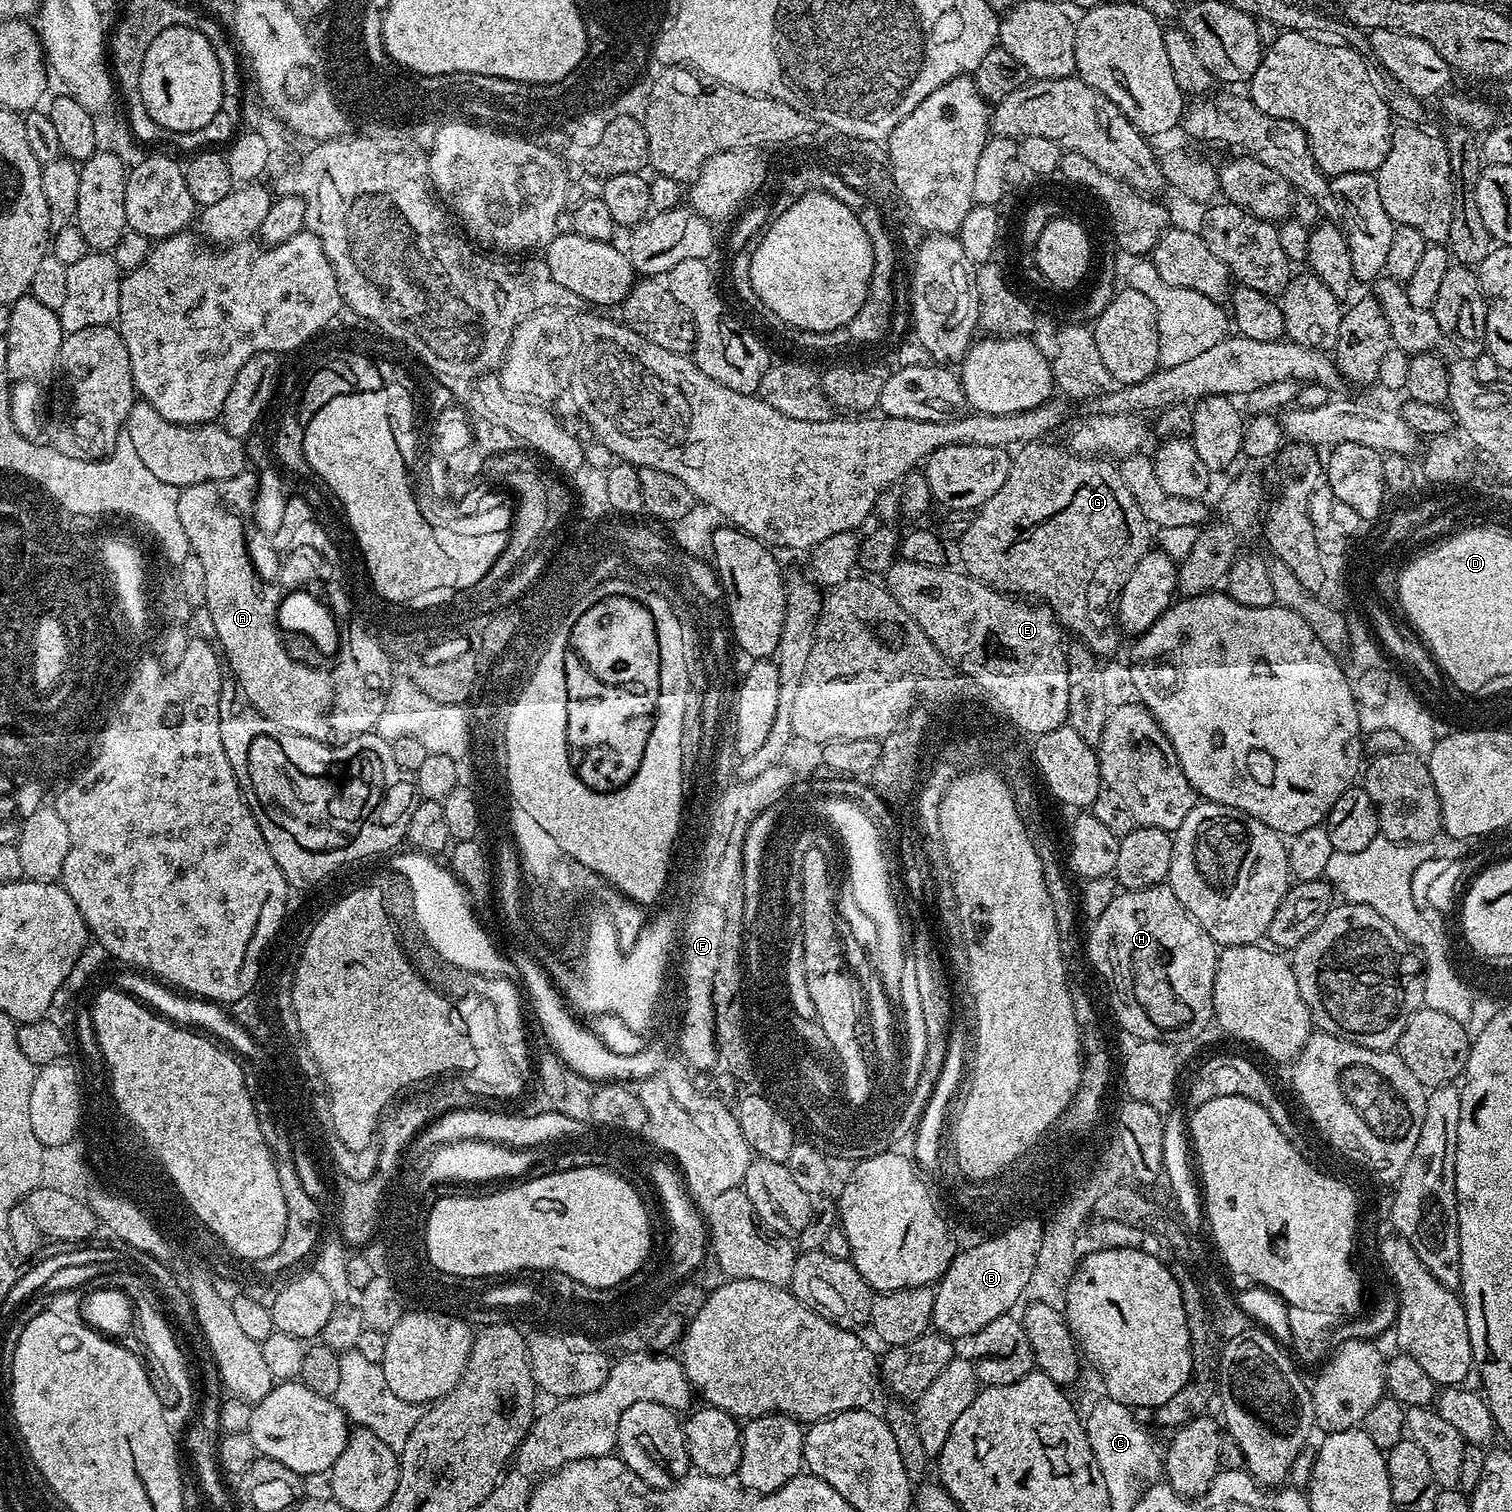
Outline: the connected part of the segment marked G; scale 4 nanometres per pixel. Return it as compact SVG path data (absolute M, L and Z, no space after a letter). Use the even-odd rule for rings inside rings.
M1033 442L1025 444L1019 449L1020 453L1012 456L1010 474L1006 474L1006 482L994 498L990 498L971 517L969 529L960 537L958 547L960 547L960 560L963 571L967 572L975 580L980 580L983 584L989 584L992 588L1000 592L1007 592L1017 598L1031 598L1036 602L1043 602L1052 609L1056 619L1069 633L1073 632L1075 639L1089 647L1096 657L1105 658L1112 656L1120 648L1120 636L1122 629L1118 623L1118 601L1120 592L1126 586L1126 578L1134 574L1134 566L1138 566L1140 559L1150 550L1148 539L1153 539L1154 532L1148 520L1138 510L1138 502L1134 502L1134 494L1126 486L1126 482L1120 476L1119 467L1112 468L1107 459L1089 458L1083 454L1077 454L1071 450L1063 452L1060 448L1051 448L1048 442Z

